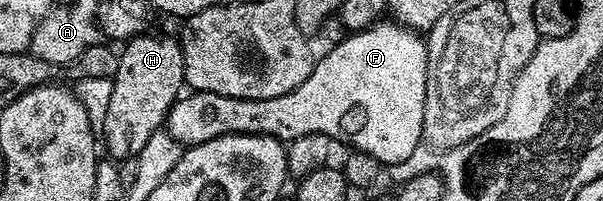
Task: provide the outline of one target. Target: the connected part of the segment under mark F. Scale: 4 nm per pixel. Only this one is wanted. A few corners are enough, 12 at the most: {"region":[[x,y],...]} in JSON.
{"region":[[380,22],[281,98],[180,95],[165,130],[325,134],[380,165],[423,140],[427,42]]}

